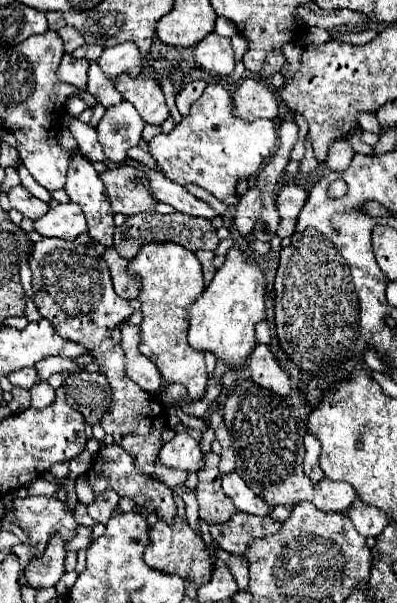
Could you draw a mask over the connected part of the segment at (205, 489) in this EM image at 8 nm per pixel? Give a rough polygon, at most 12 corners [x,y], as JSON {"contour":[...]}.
{"contour":[[218,469],[198,473],[200,519],[224,523],[236,513],[222,495]]}

